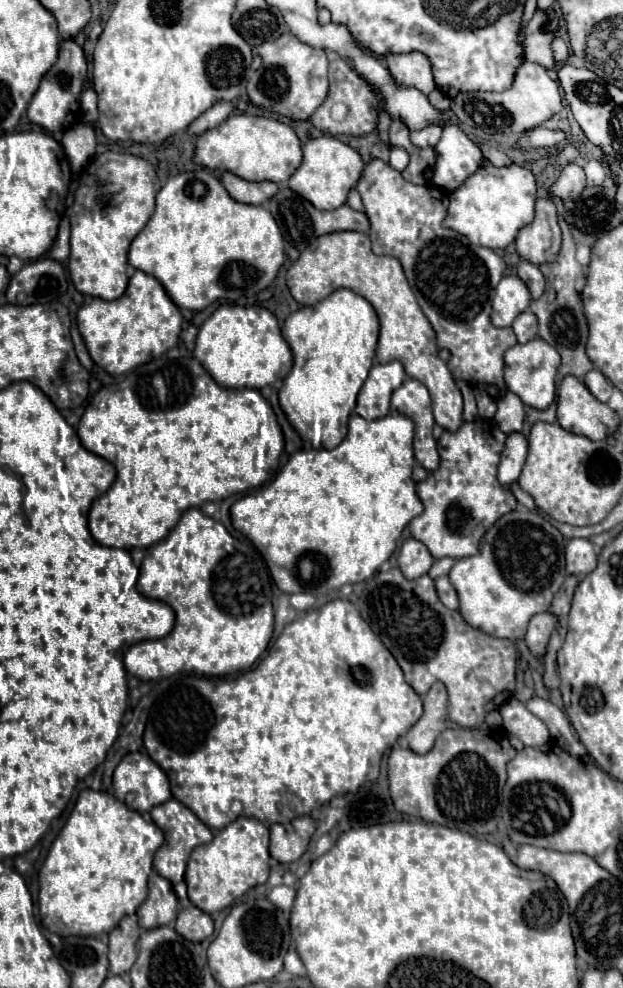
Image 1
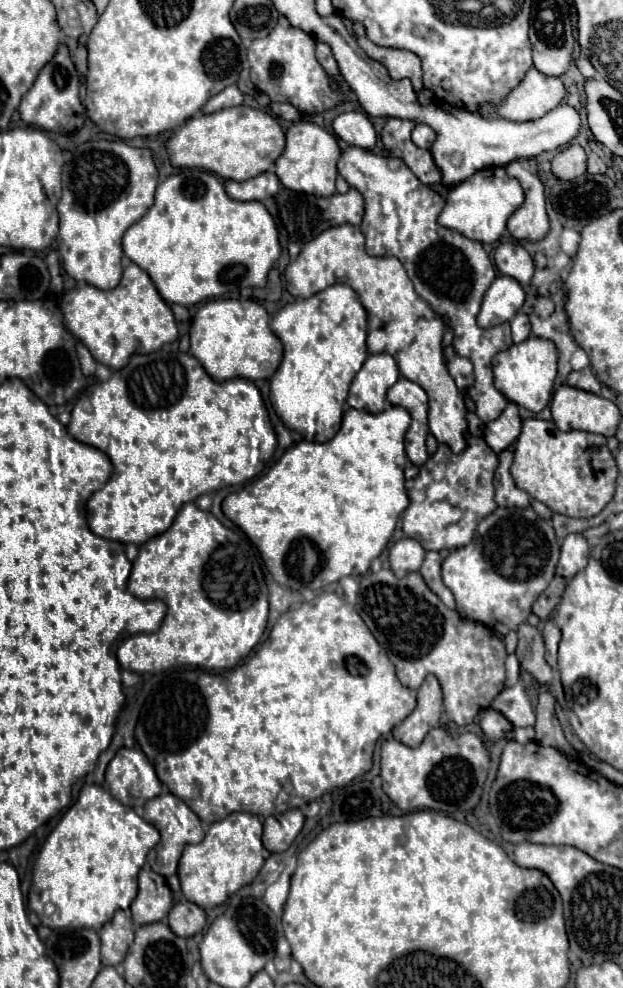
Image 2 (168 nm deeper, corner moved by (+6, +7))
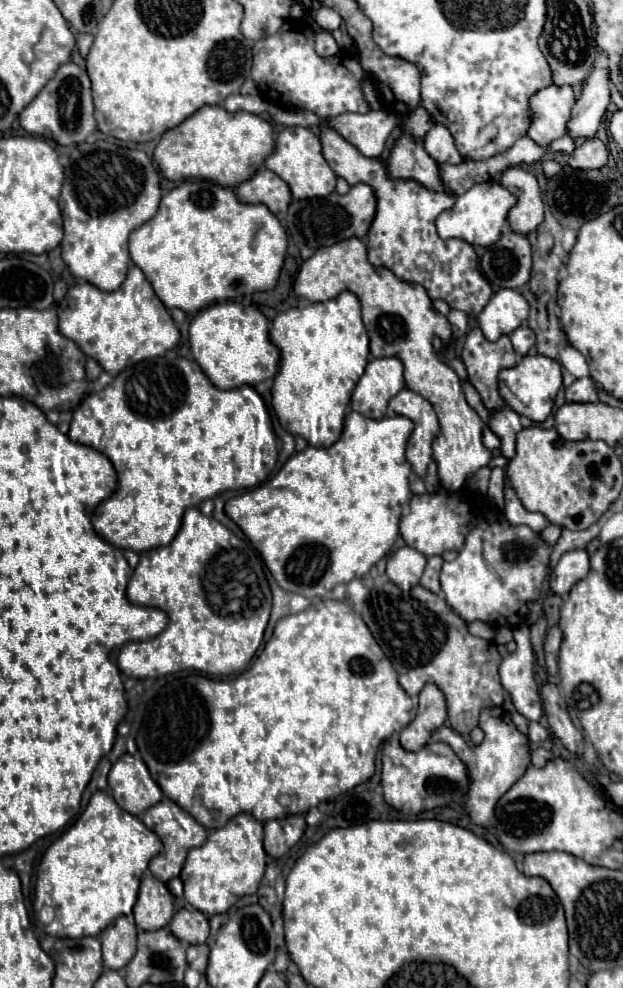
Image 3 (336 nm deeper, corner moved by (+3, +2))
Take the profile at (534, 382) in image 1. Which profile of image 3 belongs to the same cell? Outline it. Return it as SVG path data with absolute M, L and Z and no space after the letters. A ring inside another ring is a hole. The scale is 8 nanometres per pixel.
M530 353L526 357L522 357L522 361L516 367L500 371L500 397L518 415L526 415L528 419L532 419L536 423L542 423L552 413L554 397L560 387L562 387L560 363L550 357L538 355L538 353Z

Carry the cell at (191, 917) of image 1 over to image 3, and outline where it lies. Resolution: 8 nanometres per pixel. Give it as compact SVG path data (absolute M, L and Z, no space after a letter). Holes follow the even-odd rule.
M180 909L174 915L170 929L180 941L188 945L200 945L208 937L208 919L196 909Z

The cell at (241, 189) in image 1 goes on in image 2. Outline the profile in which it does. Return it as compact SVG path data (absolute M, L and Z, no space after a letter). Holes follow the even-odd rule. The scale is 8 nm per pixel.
M263 172L251 180L245 182L235 182L235 180L225 180L223 182L225 192L233 198L233 200L267 200L271 196L277 194L279 190L279 178L275 176L275 172Z

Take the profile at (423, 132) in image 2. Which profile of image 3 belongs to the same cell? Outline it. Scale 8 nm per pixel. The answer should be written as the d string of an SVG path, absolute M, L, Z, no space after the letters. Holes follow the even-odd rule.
M438 123L432 125L432 129L424 137L424 149L436 163L450 163L450 165L462 163L462 157L456 151L454 139L444 125L438 125Z

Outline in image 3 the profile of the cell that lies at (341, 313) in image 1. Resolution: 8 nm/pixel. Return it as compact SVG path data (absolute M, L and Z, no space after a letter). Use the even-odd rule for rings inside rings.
M342 291L336 299L324 303L312 303L306 307L294 307L290 311L278 313L272 329L270 341L280 349L280 371L272 385L272 407L278 415L280 425L292 433L304 437L314 447L330 447L338 441L344 425L346 407L350 403L352 389L364 373L368 363L368 333L360 317L360 301L354 293Z

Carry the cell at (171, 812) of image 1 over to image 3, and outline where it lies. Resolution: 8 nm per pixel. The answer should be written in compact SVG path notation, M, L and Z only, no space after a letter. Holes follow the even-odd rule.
M162 799L154 807L150 807L148 815L154 819L154 833L158 833L160 841L164 845L164 849L150 861L150 871L158 881L166 883L166 881L170 881L170 879L180 875L180 869L182 869L182 865L186 861L188 851L206 841L206 829L190 813L186 813L182 807L178 807L170 799Z

